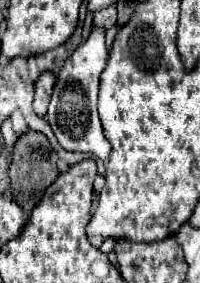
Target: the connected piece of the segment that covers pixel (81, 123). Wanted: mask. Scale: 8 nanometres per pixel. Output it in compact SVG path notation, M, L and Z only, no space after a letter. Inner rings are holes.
M92 28L88 40L82 42L62 66L62 72L56 80L54 94L50 100L48 118L46 118L52 126L52 132L58 138L58 144L64 150L88 152L98 156L100 160L110 158L110 142L106 140L98 118L98 84L100 84L100 72L104 70L106 60L108 60L108 52L104 44L104 30Z

